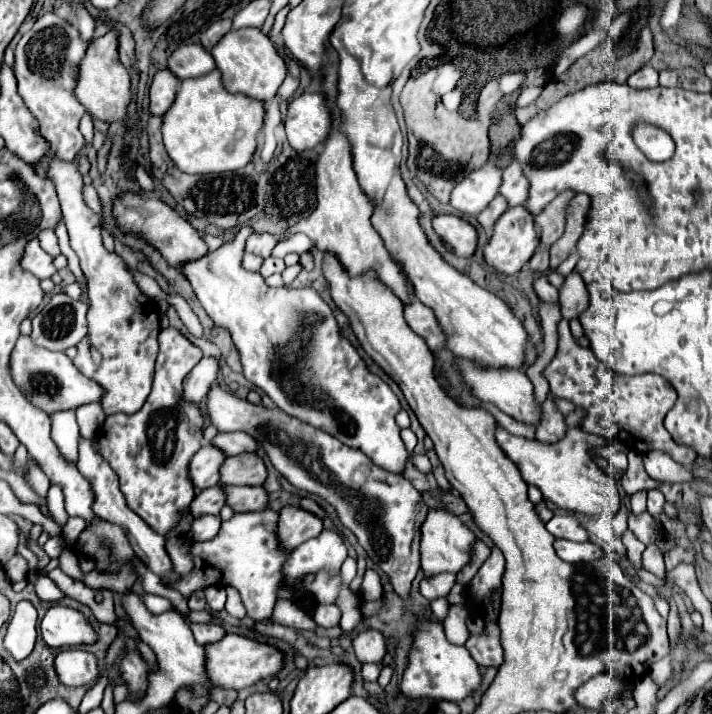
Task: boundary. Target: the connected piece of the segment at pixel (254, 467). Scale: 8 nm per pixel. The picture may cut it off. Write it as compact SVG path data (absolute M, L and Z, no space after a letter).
M246 452L246 456L230 456L226 464L222 464L222 484L234 486L262 486L268 478L268 470L264 460L254 454Z

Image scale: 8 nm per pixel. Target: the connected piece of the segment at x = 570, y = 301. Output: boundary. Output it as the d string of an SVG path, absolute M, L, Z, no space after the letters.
M572 272L564 286L560 288L560 310L562 310L562 316L566 320L572 320L572 318L578 318L590 304L590 294L588 294L588 288L582 280L580 274Z

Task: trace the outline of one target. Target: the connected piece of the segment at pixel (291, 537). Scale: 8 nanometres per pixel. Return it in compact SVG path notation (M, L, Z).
M284 506L280 510L278 538L280 544L288 550L318 536L322 530L324 530L322 520L316 514L304 510L302 506Z

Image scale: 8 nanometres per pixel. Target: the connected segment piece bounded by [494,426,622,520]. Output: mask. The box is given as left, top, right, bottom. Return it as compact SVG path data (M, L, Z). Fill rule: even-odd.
M496 426L496 442L504 450L504 454L518 466L522 478L536 486L546 500L554 502L562 510L582 512L594 518L614 518L614 514L620 510L620 496L616 490L616 482L590 458L588 450L591 447L601 447L608 442L604 438L596 438L594 434L588 434L584 430L570 428L566 438L562 438L556 444L546 444L536 438L524 438L514 436L502 426ZM588 443L591 446L588 446Z

